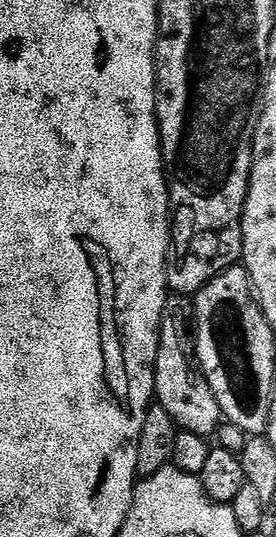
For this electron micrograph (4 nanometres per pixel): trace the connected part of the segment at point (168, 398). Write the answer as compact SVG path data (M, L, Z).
M177 298L164 301L161 308L159 339L157 341L157 366L153 369L153 391L156 403L171 414L182 432L212 437L223 423L221 407L201 371L196 359L195 348L191 343L191 328L185 325L185 316L181 313L182 301Z

